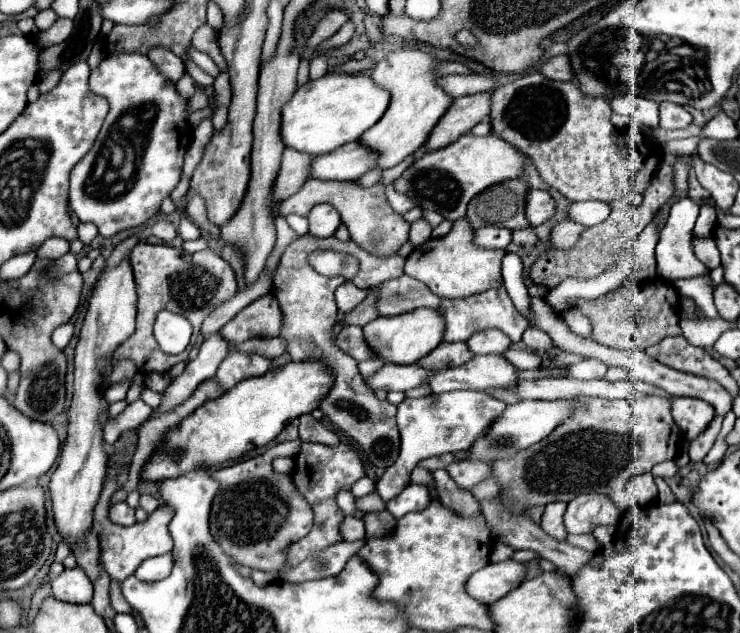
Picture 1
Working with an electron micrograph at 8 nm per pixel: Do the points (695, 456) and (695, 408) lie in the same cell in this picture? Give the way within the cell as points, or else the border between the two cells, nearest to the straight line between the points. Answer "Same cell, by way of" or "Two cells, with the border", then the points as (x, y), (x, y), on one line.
Two cells, with the border (688, 440), (697, 438), (704, 430), (707, 430), (710, 422), (717, 415)

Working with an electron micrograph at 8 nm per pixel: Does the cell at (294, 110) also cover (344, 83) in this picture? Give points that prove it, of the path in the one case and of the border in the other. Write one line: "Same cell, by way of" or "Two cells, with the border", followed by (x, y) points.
Same cell, by way of (328, 88)

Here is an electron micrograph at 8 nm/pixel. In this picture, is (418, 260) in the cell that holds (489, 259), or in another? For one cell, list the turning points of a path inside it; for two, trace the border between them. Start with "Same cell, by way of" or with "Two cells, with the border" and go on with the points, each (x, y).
Same cell, by way of (454, 265)

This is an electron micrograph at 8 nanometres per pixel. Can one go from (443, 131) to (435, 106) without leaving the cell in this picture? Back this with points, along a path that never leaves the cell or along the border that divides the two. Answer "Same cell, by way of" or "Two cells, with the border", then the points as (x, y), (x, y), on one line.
Two cells, with the border (423, 146), (432, 128), (436, 127), (444, 112), (448, 111), (453, 99)

